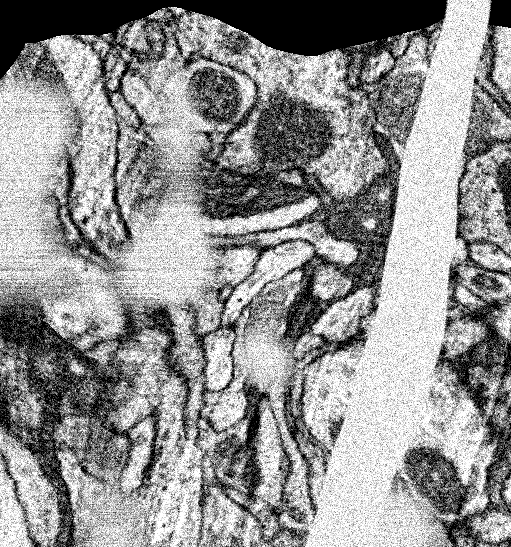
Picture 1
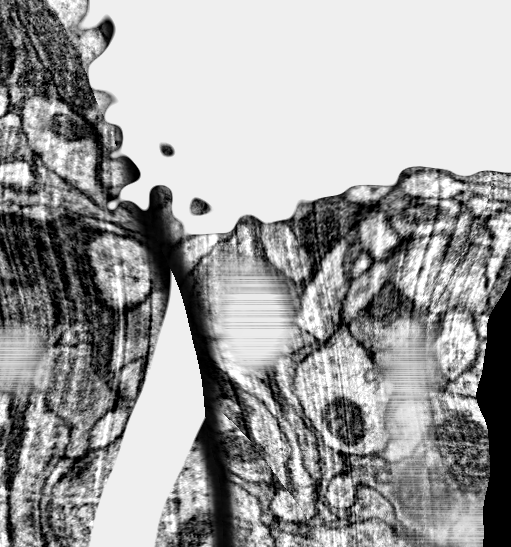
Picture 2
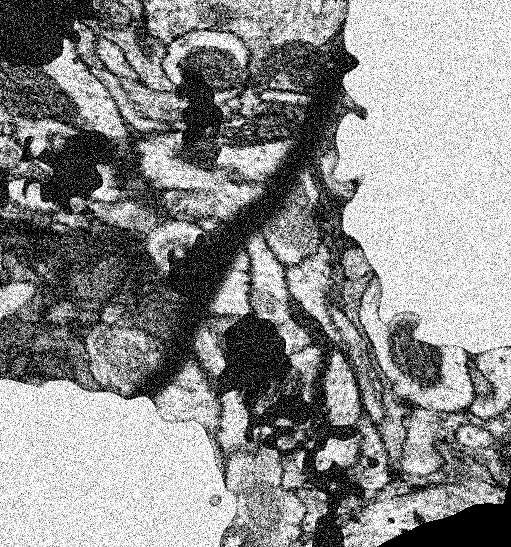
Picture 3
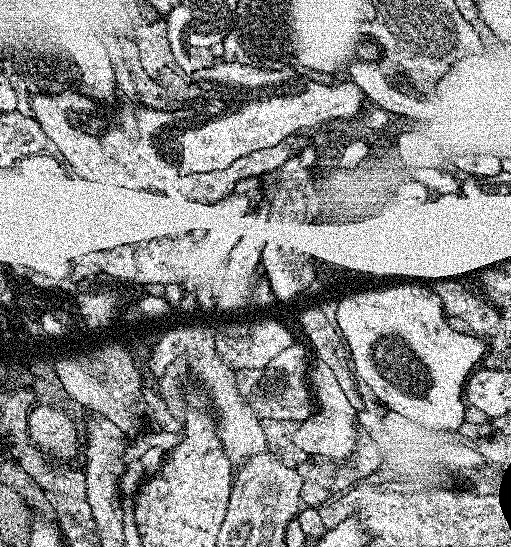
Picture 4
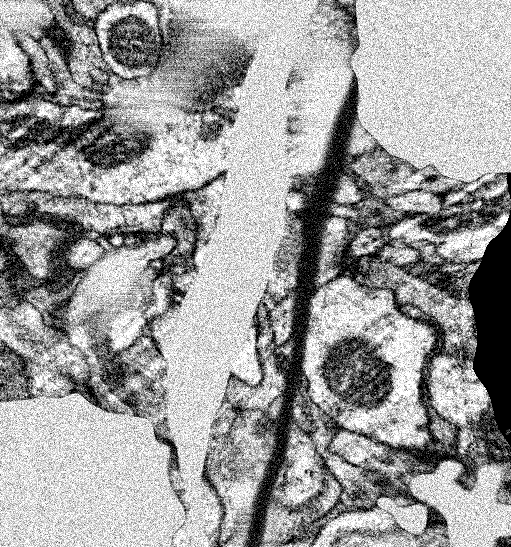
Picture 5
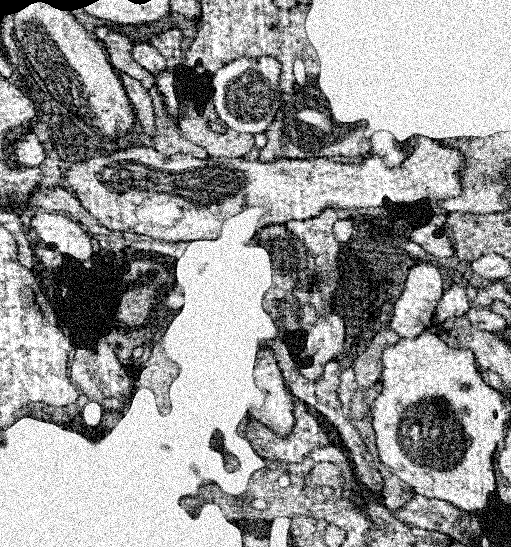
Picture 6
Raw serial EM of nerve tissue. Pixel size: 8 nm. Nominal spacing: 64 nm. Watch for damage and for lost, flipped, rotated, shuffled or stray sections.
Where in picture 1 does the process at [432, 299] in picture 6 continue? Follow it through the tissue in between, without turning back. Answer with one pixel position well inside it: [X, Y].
[339, 320]

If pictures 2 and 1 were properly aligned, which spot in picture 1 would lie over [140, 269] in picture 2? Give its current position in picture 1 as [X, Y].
[108, 301]

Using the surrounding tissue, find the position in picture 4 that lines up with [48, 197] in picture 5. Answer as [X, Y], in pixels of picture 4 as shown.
[122, 252]

